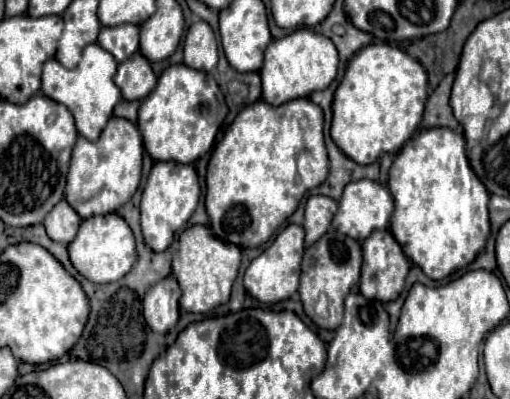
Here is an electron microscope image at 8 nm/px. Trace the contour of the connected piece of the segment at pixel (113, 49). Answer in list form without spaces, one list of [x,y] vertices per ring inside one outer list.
[[[118,25],[118,27],[102,27],[98,35],[98,45],[114,55],[118,63],[126,61],[132,53],[138,51],[138,25]]]

